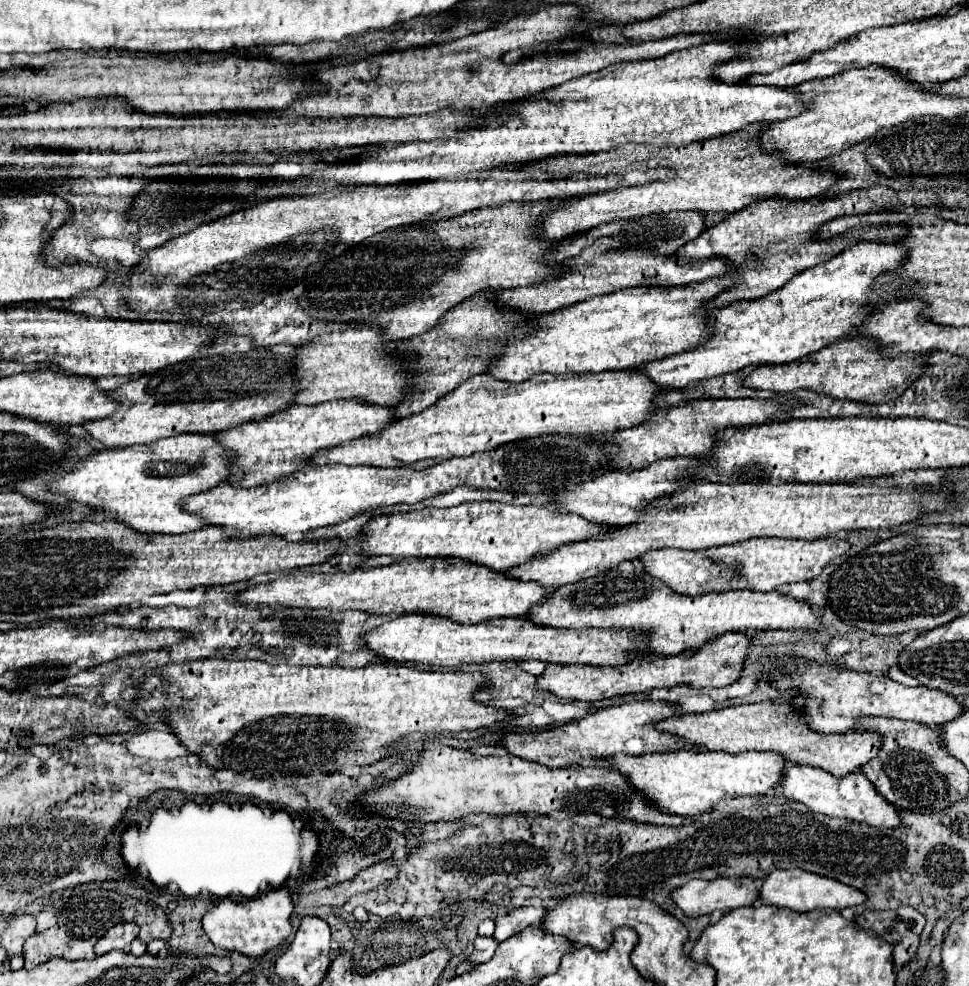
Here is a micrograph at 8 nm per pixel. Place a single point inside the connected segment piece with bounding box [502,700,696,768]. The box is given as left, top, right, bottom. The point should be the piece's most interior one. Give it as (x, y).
(630, 728)

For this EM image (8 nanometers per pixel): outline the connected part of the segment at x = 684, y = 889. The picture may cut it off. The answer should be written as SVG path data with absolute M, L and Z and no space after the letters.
M718 878L712 882L692 880L672 890L674 904L686 916L704 916L714 910L734 910L750 906L758 898L758 888L752 878Z

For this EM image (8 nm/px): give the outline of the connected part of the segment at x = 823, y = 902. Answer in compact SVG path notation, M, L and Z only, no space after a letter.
M774 870L764 878L764 884L760 888L760 902L762 904L772 904L772 906L782 906L794 912L810 912L816 908L832 908L832 910L844 910L848 906L856 906L866 902L866 896L842 882L836 882L832 878L824 878L820 874L804 872L804 870Z

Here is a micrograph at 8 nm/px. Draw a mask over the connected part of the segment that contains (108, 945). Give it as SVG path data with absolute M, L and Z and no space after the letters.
M116 924L104 934L104 938L100 938L96 942L94 950L96 950L98 956L112 952L112 950L126 950L136 936L138 936L136 924Z

